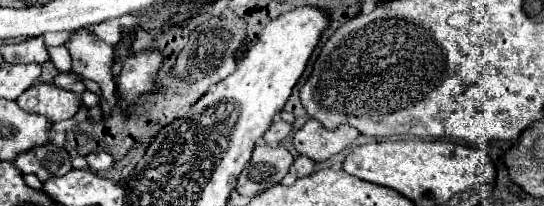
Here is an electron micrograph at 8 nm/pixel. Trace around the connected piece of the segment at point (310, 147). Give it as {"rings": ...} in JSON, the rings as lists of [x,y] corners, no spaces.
{"rings":[[[308,120],[296,134],[294,134],[294,148],[316,160],[324,162],[330,156],[342,152],[358,138],[358,130],[352,126],[340,126],[338,130],[328,130],[318,120]]]}

